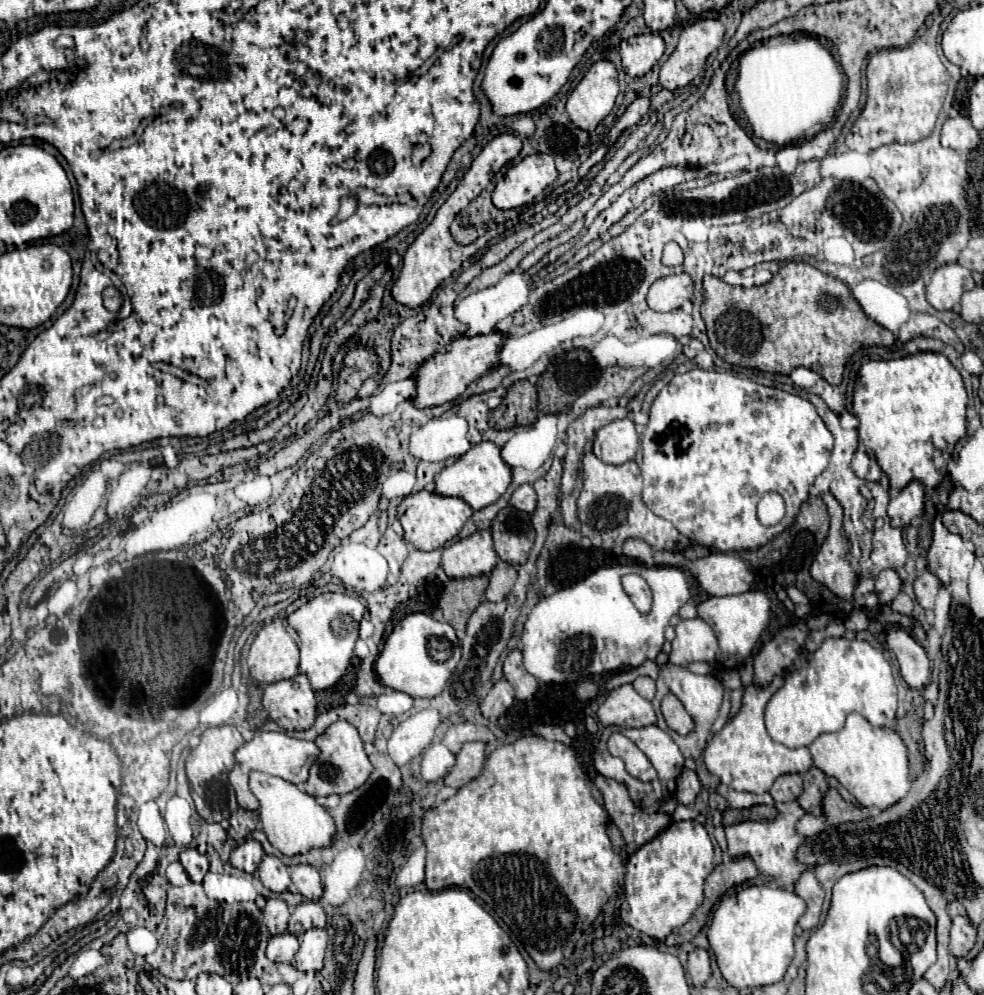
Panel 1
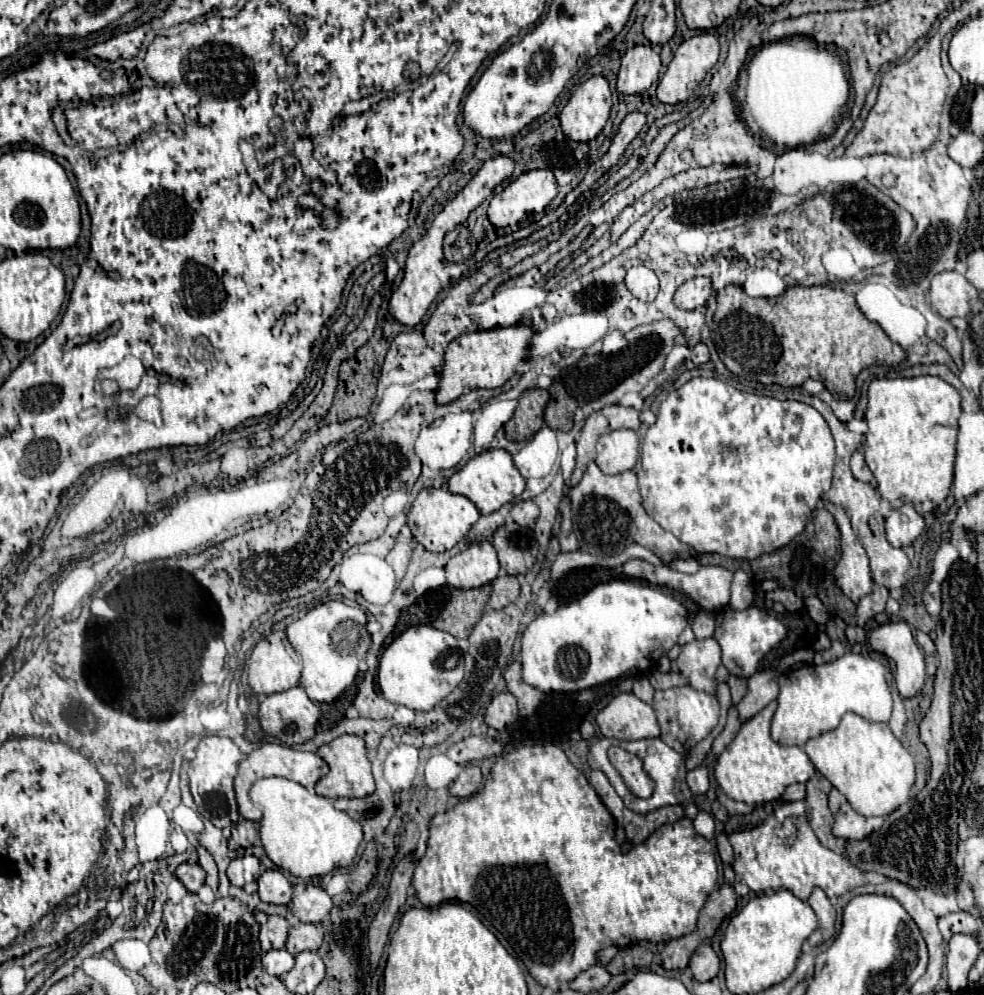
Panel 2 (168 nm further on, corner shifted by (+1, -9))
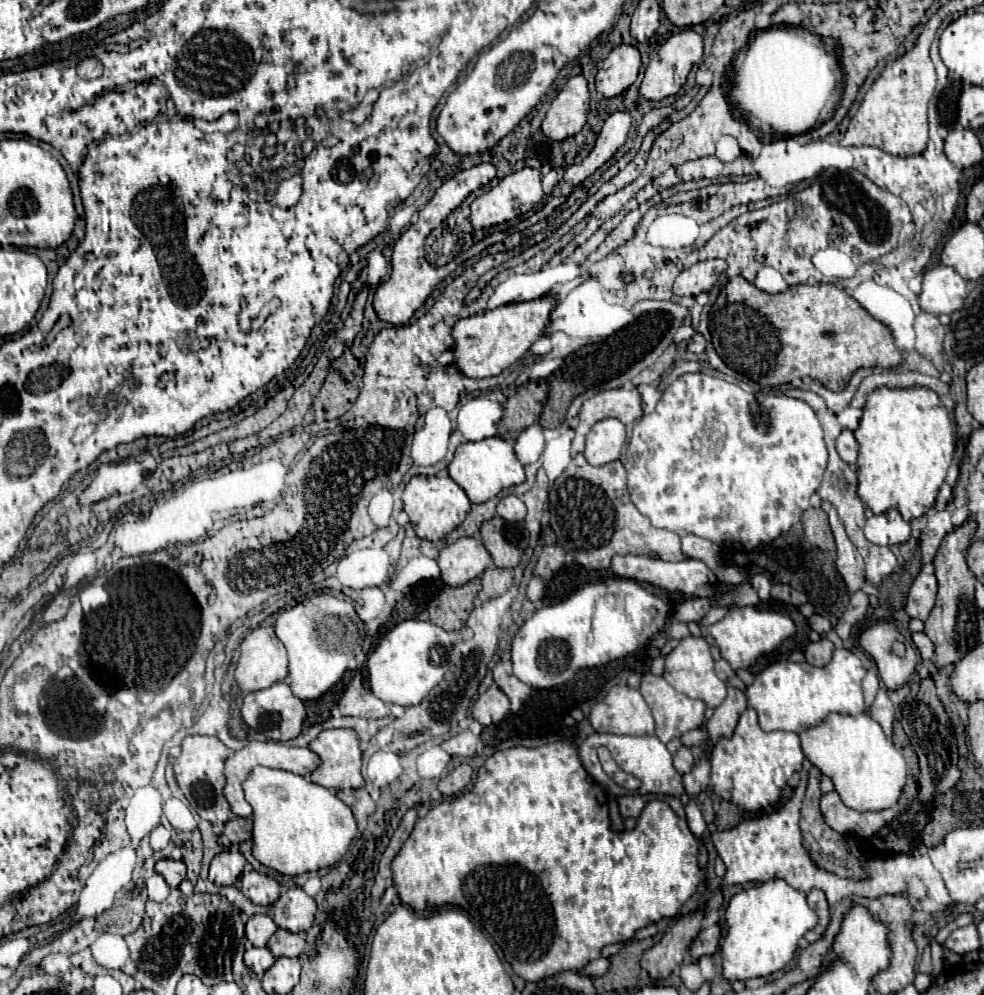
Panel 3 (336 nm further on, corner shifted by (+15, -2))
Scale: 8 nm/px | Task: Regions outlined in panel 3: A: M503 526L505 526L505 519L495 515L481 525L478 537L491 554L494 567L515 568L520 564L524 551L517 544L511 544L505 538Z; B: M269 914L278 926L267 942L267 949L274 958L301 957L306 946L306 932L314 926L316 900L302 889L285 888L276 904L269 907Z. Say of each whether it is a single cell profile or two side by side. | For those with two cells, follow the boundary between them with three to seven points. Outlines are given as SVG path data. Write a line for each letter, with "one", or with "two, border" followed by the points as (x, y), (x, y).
A: one
B: two, border (278, 929), (286, 929), (293, 933), (300, 931), (305, 933)

